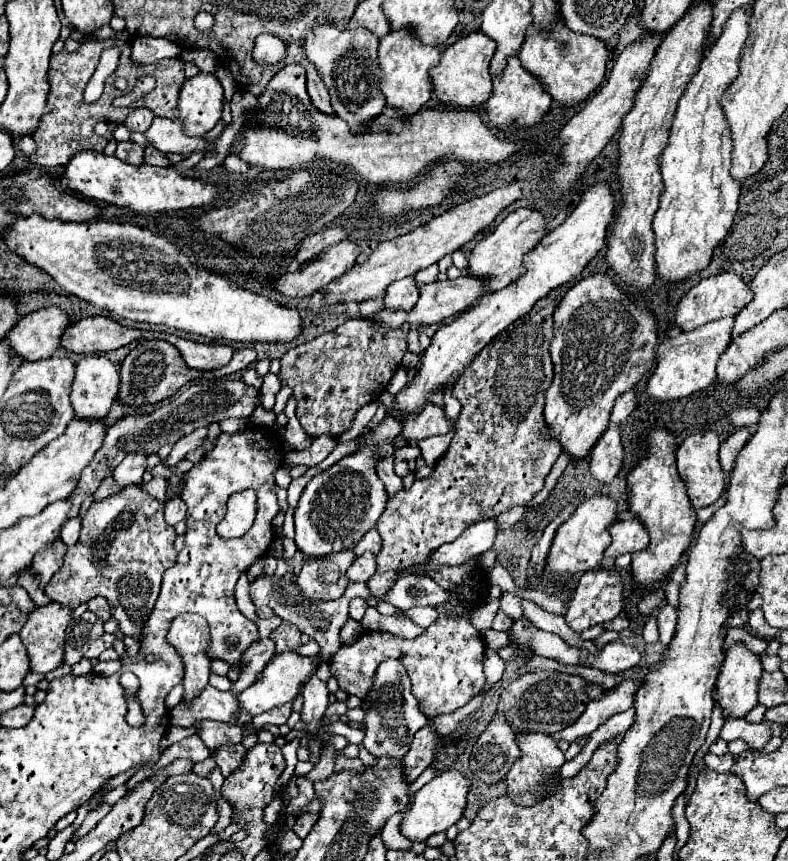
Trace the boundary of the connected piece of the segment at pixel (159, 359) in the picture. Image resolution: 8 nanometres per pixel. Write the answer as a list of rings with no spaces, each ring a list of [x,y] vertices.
[[[142,340],[138,342],[138,346],[134,346],[128,356],[124,358],[122,366],[120,366],[120,378],[122,378],[122,386],[120,386],[120,400],[122,404],[134,404],[134,406],[142,406],[142,404],[154,404],[160,402],[168,396],[172,396],[174,392],[178,392],[186,382],[196,380],[196,378],[222,378],[234,372],[240,372],[248,366],[252,366],[256,360],[256,350],[254,348],[240,348],[234,352],[232,360],[228,366],[214,370],[214,372],[200,372],[194,370],[190,366],[186,366],[180,350],[176,350],[172,344],[164,342],[164,340]]]

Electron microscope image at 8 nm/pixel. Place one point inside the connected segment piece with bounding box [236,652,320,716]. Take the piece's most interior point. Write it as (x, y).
(280, 680)

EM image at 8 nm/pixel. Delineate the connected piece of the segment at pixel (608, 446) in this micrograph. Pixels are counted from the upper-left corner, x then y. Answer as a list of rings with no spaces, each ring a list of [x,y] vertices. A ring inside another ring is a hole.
[[[608,426],[608,430],[600,436],[600,440],[592,448],[592,460],[590,460],[590,474],[602,482],[608,484],[622,466],[622,440],[620,440],[620,428]]]

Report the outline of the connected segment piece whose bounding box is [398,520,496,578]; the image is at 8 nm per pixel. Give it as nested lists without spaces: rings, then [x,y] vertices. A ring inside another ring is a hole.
[[[496,520],[476,522],[458,540],[436,548],[424,564],[410,566],[410,570],[400,570],[398,578],[410,576],[410,574],[430,576],[434,570],[466,564],[466,562],[474,560],[476,556],[480,556],[482,552],[490,550],[494,544],[494,536],[496,536]]]

